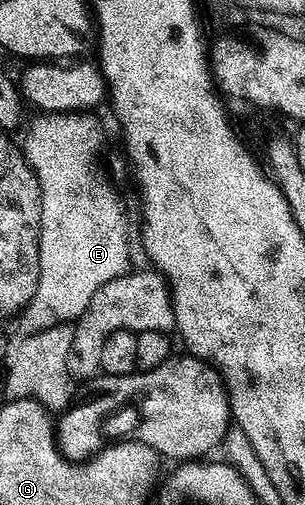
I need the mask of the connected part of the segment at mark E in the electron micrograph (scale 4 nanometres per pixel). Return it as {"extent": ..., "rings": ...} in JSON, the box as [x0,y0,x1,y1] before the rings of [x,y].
{"extent":[16,111,132,337],"rings":[[[90,111],[43,112],[41,115],[38,115],[40,117],[31,123],[30,130],[28,130],[29,125],[25,130],[25,133],[27,132],[26,145],[24,144],[26,160],[29,161],[34,169],[34,174],[38,177],[40,191],[42,192],[42,222],[40,223],[40,235],[38,236],[38,246],[40,247],[40,279],[38,280],[34,297],[16,317],[20,331],[19,334],[22,337],[28,337],[40,331],[48,331],[49,328],[55,328],[57,324],[77,321],[78,316],[88,307],[92,295],[96,295],[96,291],[100,291],[100,287],[104,287],[104,283],[108,283],[120,275],[131,272],[132,269],[132,265],[130,265],[130,229],[126,226],[126,209],[122,206],[121,195],[114,190],[113,183],[106,178],[106,173],[102,170],[102,161],[98,158],[102,153],[102,125],[93,117],[94,115]]]}

